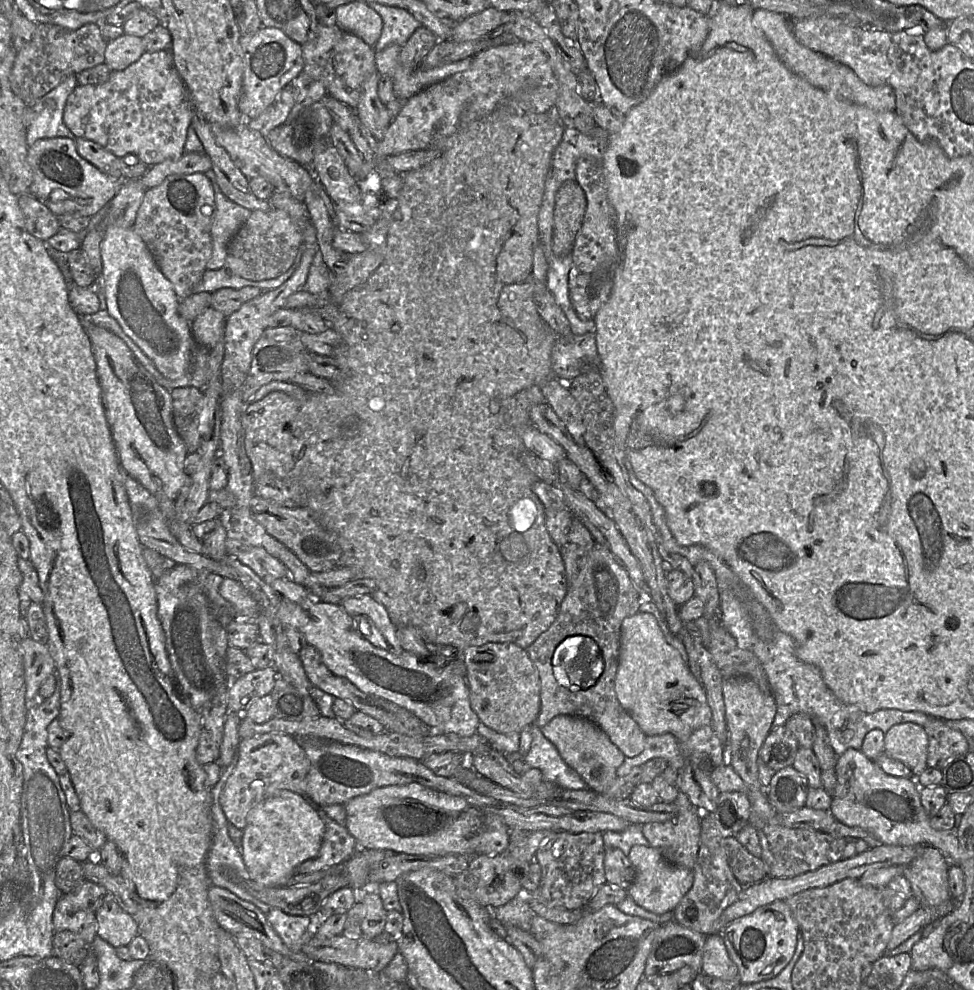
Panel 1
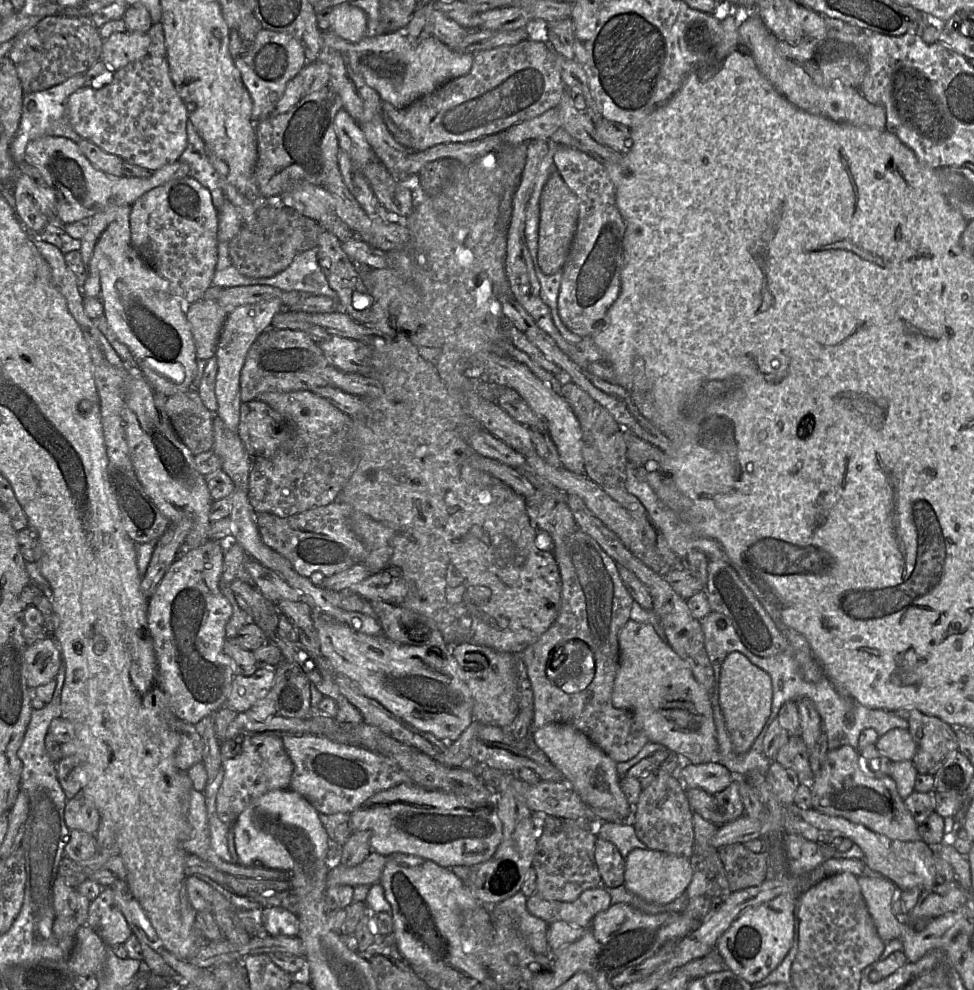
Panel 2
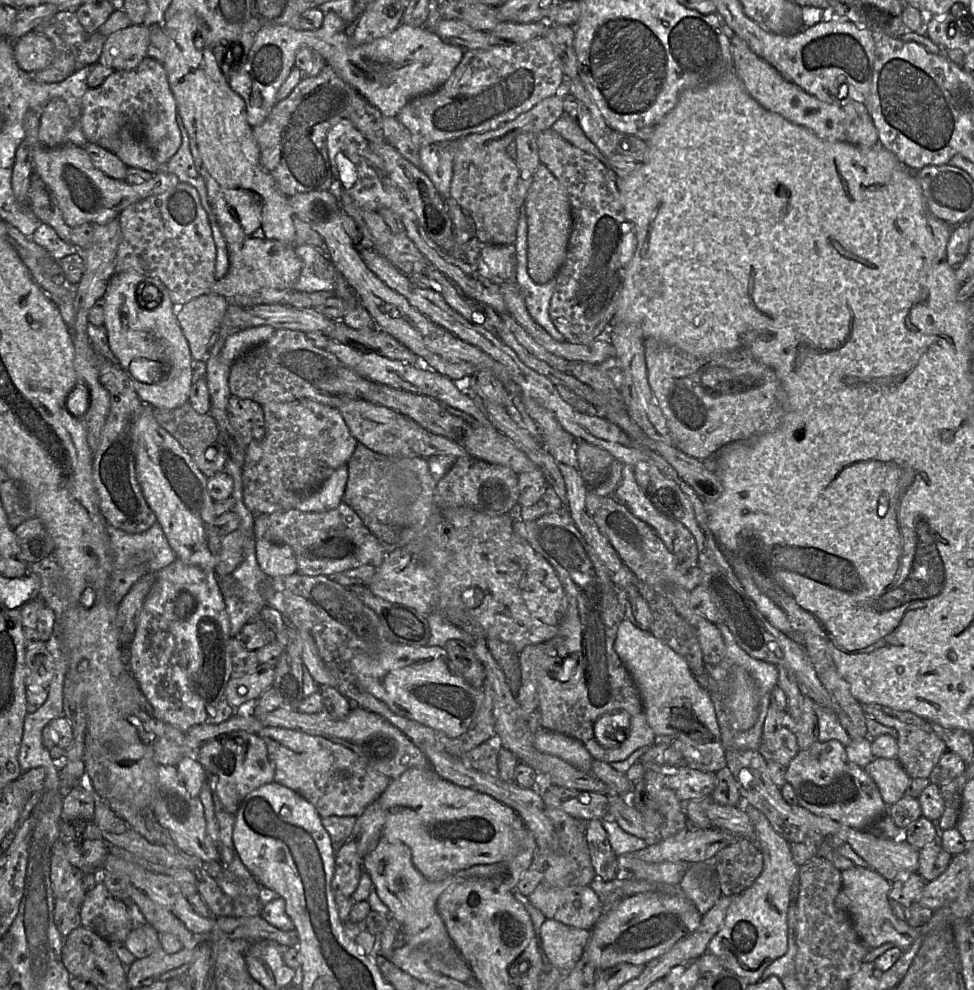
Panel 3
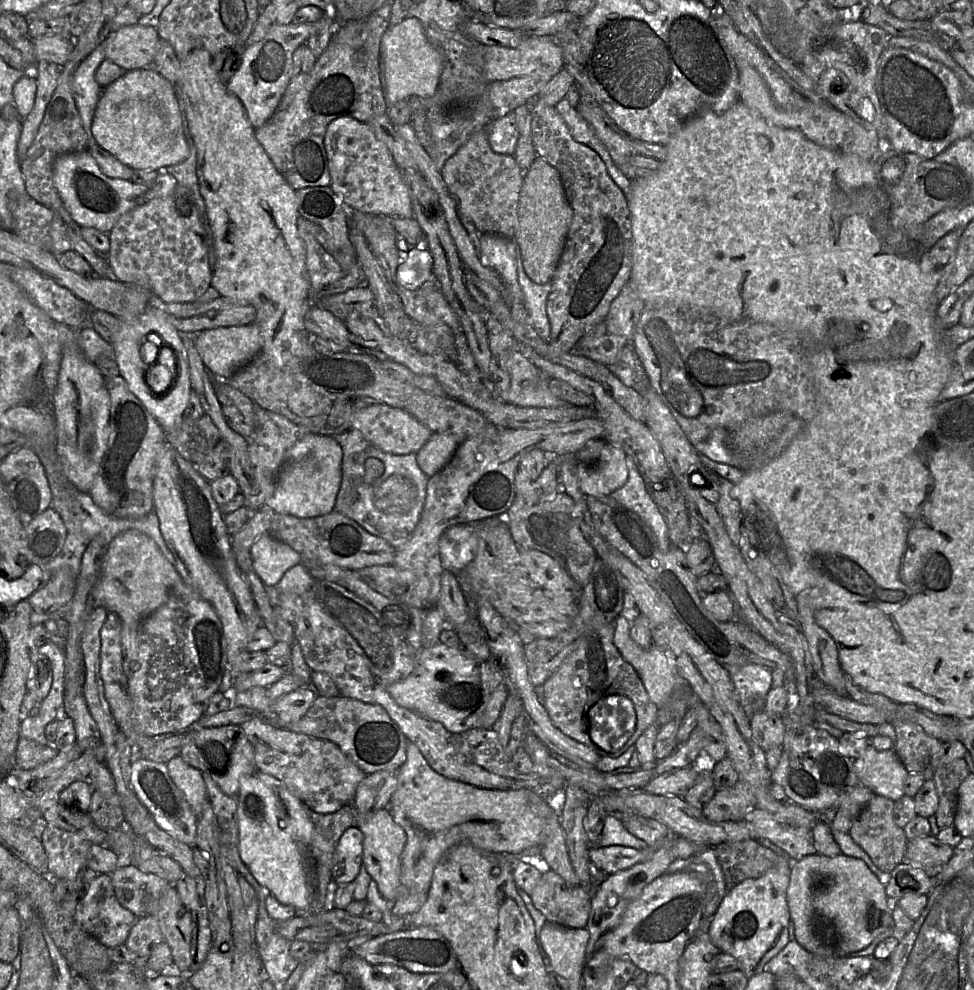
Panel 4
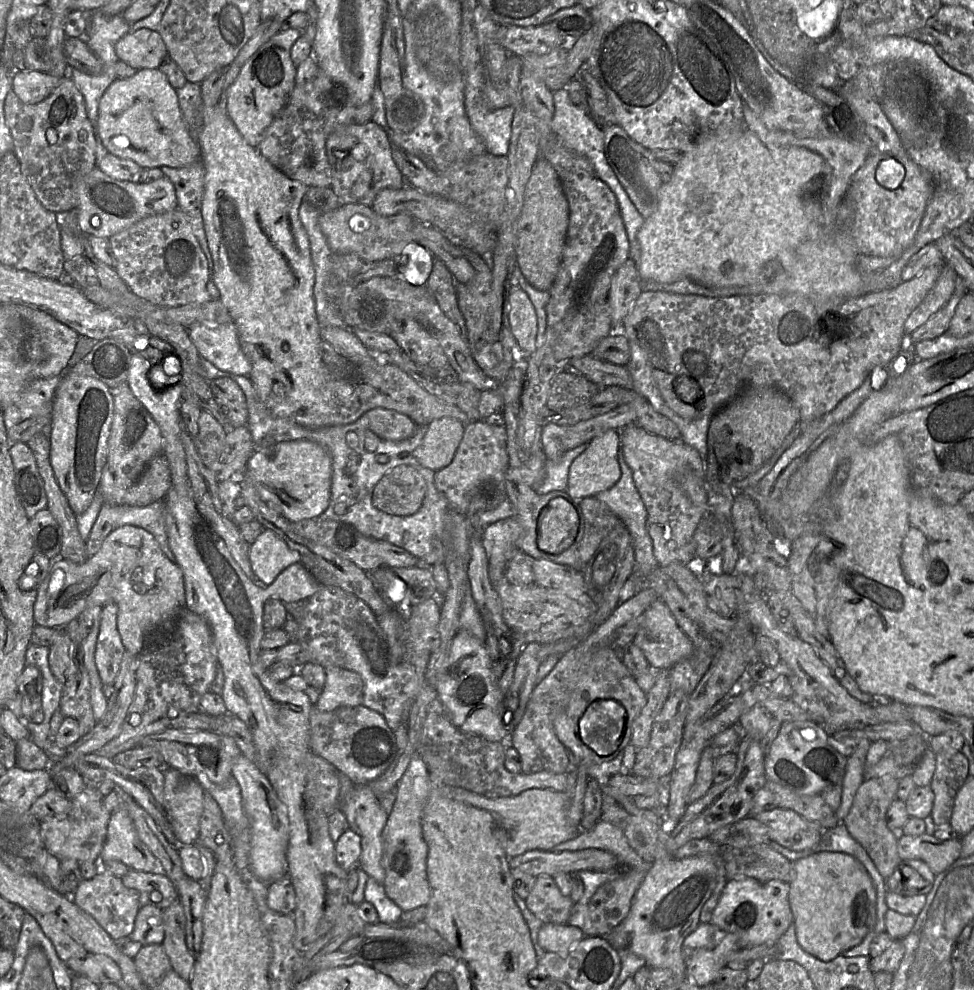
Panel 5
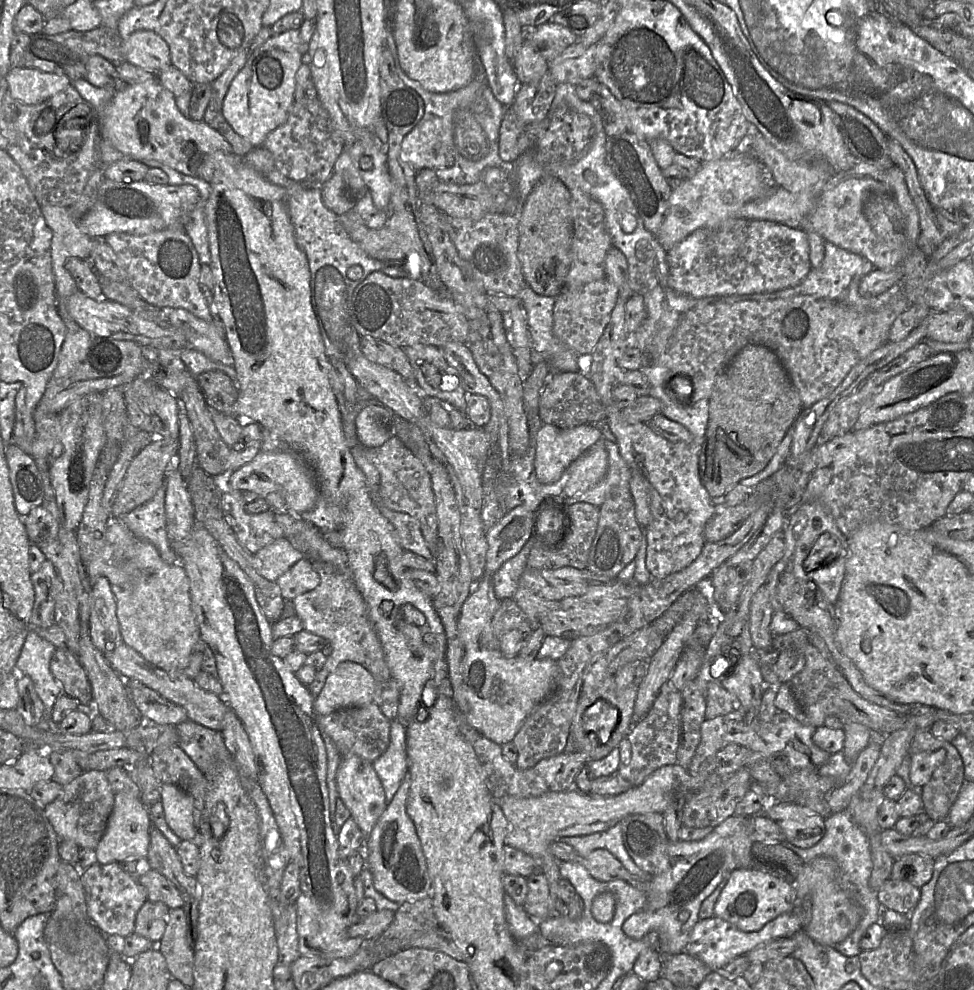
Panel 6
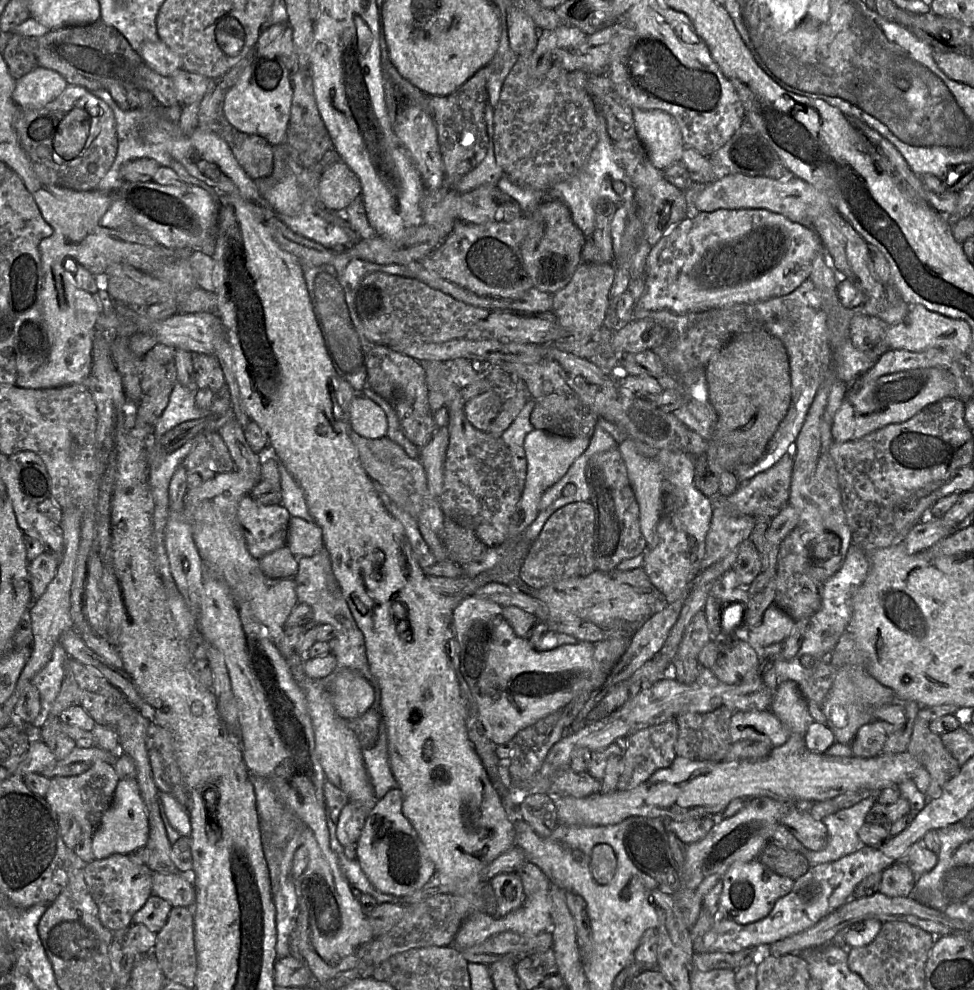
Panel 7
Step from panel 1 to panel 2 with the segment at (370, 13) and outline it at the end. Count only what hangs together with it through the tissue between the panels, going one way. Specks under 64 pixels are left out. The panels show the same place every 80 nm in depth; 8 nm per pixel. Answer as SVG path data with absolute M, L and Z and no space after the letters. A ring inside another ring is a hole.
M341 3L332 9L328 30L340 38L358 42L367 36L368 17L361 8Z

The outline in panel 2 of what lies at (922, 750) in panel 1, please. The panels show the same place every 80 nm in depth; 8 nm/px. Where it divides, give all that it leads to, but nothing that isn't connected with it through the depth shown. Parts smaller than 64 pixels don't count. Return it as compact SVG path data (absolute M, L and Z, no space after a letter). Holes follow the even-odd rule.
M894 728L880 736L876 748L892 762L912 761L917 745L908 728Z

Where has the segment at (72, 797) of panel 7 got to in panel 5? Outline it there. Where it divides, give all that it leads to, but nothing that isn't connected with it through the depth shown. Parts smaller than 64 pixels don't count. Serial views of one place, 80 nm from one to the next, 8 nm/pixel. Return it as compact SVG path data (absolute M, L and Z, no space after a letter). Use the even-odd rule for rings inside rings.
M87 785L86 788L70 800L70 808L64 816L47 816L40 823L40 834L46 850L59 861L73 858L79 862L96 861L106 840L108 821L111 813L105 807L98 788L94 785Z

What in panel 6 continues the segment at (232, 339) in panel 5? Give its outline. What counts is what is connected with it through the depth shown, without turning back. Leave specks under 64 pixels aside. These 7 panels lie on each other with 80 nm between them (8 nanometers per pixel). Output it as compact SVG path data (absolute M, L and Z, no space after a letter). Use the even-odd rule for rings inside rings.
M182 308L160 309L172 326L180 330L188 346L203 353L212 361L233 366L234 360L224 334L215 326Z

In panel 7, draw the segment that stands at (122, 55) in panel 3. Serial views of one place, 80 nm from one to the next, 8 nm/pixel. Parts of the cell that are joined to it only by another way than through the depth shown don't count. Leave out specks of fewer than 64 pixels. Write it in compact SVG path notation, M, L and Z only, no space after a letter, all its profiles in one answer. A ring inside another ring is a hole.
M161 40L145 42L138 53L148 67L164 77L182 69L180 57Z

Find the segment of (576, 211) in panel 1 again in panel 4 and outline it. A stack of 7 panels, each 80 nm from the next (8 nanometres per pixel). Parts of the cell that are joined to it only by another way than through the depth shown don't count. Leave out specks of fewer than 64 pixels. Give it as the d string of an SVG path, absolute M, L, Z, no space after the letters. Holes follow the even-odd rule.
M537 156L524 176L519 199L518 228L514 235L527 276L537 284L551 282L563 253L573 219L559 172L543 157Z

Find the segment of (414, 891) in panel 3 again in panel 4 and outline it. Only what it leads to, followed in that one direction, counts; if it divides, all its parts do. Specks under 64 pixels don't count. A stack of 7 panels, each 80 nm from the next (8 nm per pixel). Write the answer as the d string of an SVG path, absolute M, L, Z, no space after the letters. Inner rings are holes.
M380 809L366 814L356 814L355 824L363 834L362 865L378 886L380 894L388 901L394 902L399 896L407 895L407 890L400 882L400 859L403 853L406 835L397 825L389 810Z

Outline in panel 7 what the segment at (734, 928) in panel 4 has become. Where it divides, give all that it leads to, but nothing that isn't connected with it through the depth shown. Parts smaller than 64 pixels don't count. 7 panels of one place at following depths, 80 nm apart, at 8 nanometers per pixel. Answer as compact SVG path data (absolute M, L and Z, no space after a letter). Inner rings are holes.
M758 859L732 864L720 881L723 891L719 900L719 915L740 924L764 919L772 911L776 901L789 894L794 885L794 880L773 872Z

